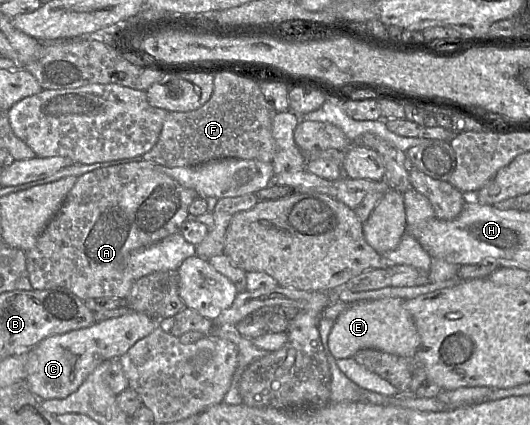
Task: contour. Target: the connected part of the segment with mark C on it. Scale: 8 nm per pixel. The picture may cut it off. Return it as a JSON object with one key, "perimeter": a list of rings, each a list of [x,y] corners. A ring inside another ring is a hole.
{"perimeter":[[[132,310],[124,316],[99,321],[88,328],[46,338],[27,353],[25,382],[41,401],[64,399],[76,392],[99,364],[118,360],[157,327],[159,320]]]}

